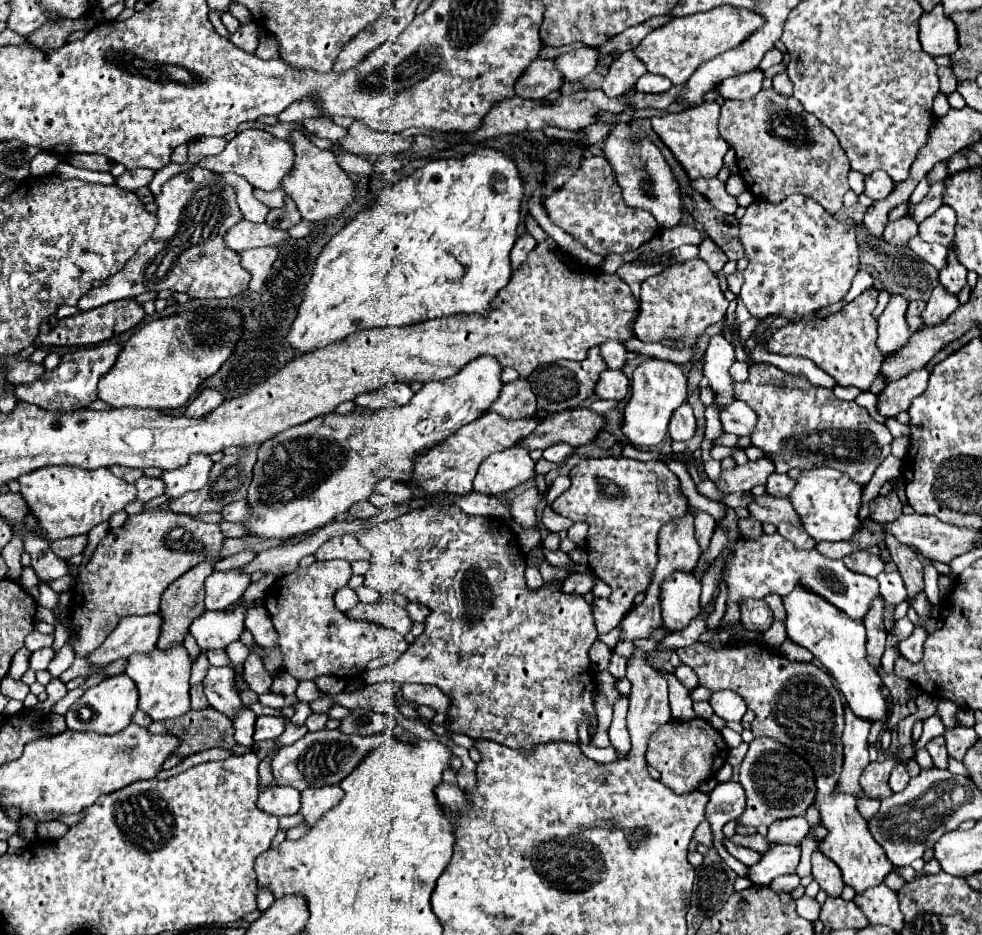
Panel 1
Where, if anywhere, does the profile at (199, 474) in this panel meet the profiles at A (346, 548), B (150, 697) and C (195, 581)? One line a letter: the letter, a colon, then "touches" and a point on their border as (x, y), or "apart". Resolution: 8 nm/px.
A: apart
B: apart
C: apart

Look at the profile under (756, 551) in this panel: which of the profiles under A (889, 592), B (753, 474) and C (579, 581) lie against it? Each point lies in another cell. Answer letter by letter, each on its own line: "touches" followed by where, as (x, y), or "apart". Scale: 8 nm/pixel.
A: touches (878, 585)
B: apart
C: apart

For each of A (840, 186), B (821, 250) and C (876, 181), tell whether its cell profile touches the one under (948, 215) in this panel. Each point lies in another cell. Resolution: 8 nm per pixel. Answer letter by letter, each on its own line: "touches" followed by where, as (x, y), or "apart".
A: apart
B: apart
C: apart

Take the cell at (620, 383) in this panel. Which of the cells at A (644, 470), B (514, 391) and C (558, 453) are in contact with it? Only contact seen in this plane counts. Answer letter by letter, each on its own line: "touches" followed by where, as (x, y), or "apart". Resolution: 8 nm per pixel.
A: apart
B: apart
C: apart

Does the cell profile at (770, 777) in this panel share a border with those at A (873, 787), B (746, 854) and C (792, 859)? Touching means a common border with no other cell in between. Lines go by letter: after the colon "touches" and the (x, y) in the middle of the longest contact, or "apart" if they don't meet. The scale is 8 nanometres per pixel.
A: apart
B: apart
C: apart

